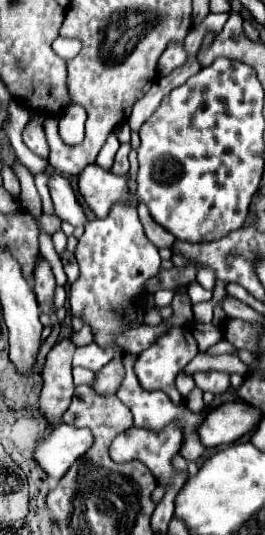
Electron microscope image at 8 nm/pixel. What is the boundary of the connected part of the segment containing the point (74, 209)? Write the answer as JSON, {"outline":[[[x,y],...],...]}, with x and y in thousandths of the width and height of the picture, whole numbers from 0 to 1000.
{"outline":[[[185,323],[185,361],[192,361],[200,383],[208,383],[208,398],[230,409],[260,413],[268,421],[321,421],[328,417],[321,398],[275,361],[275,350],[238,327]]]}

